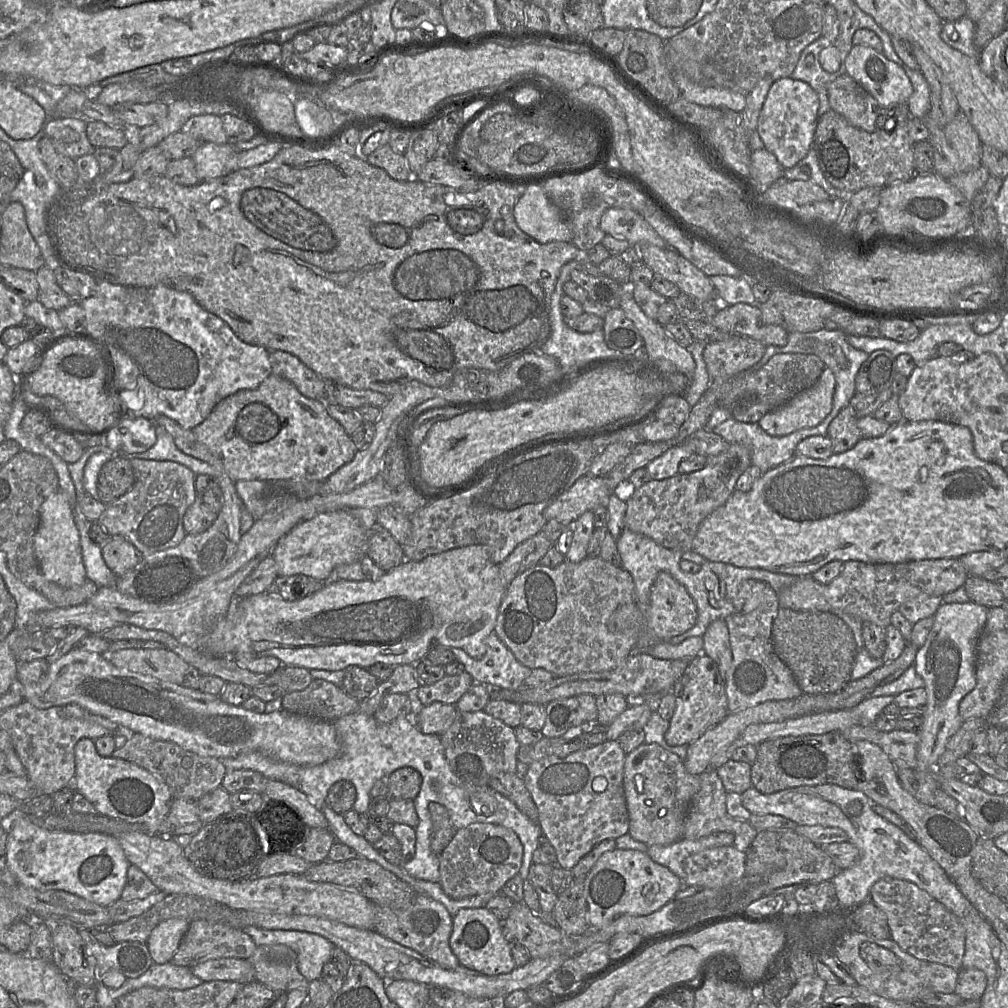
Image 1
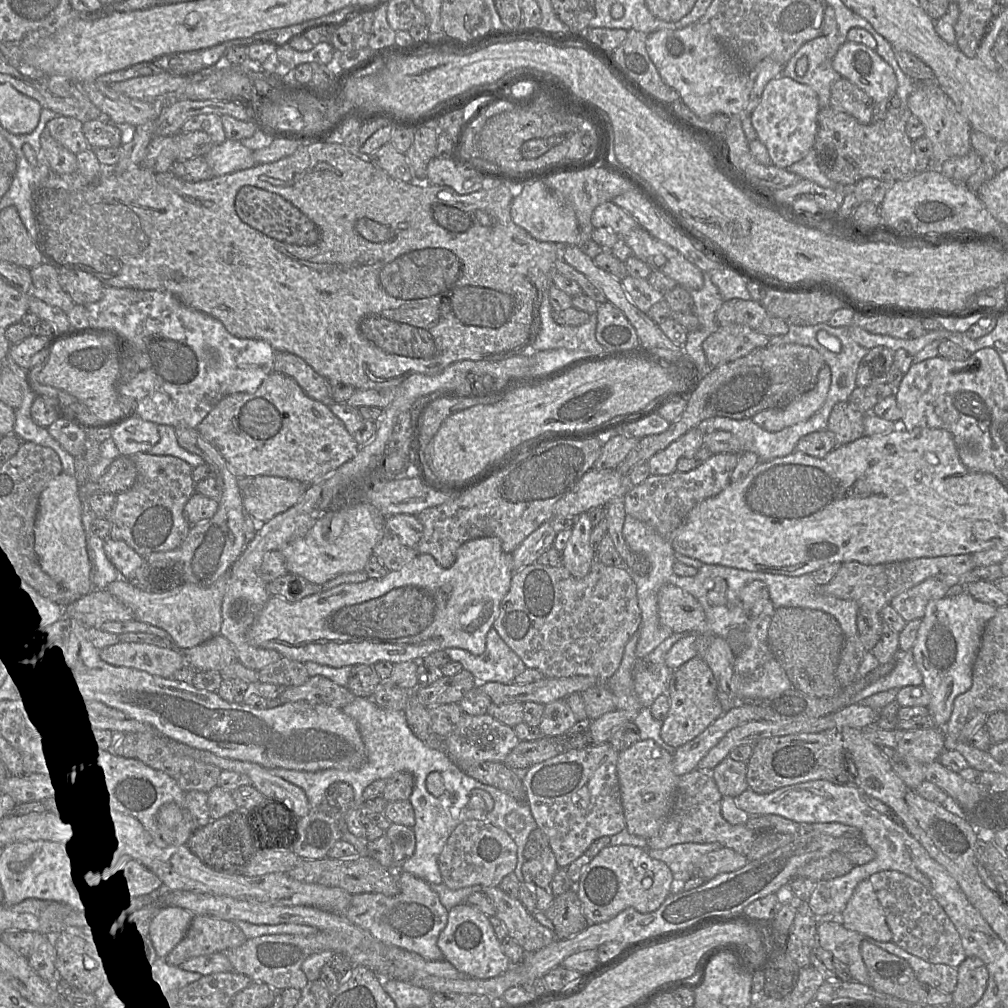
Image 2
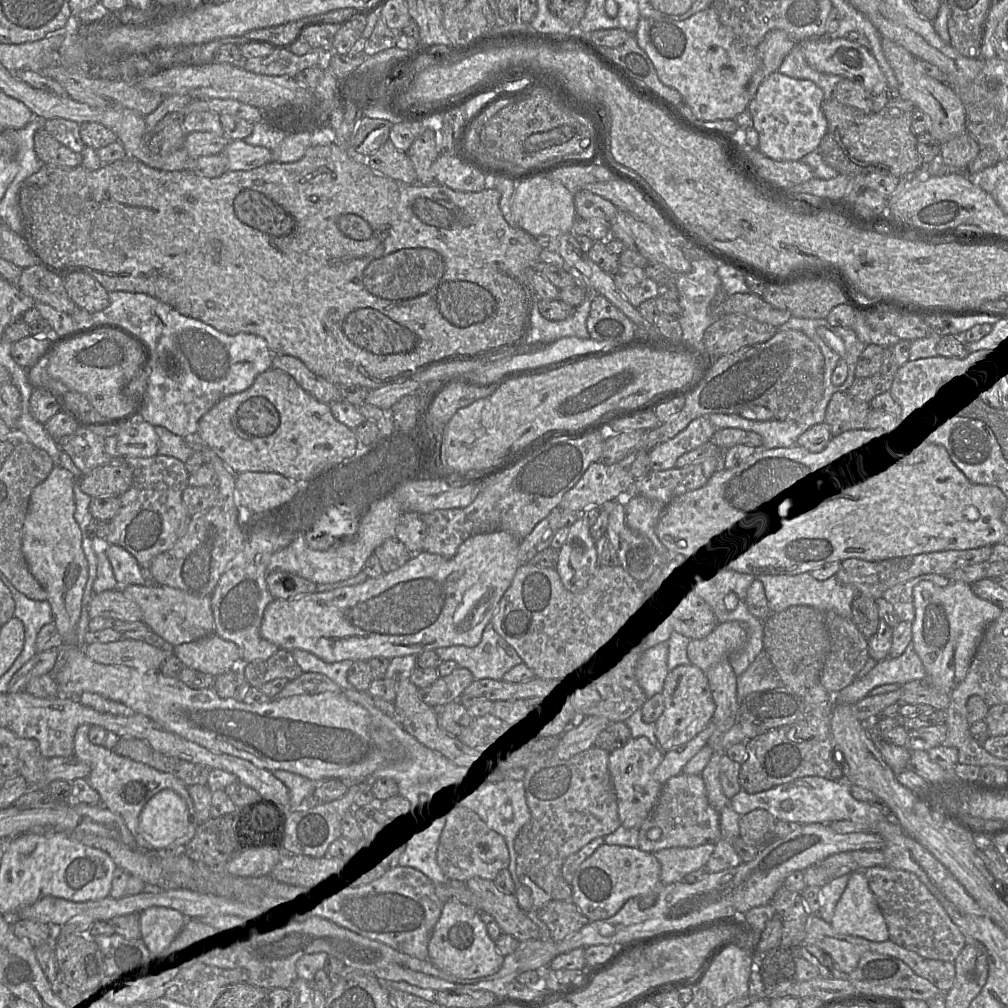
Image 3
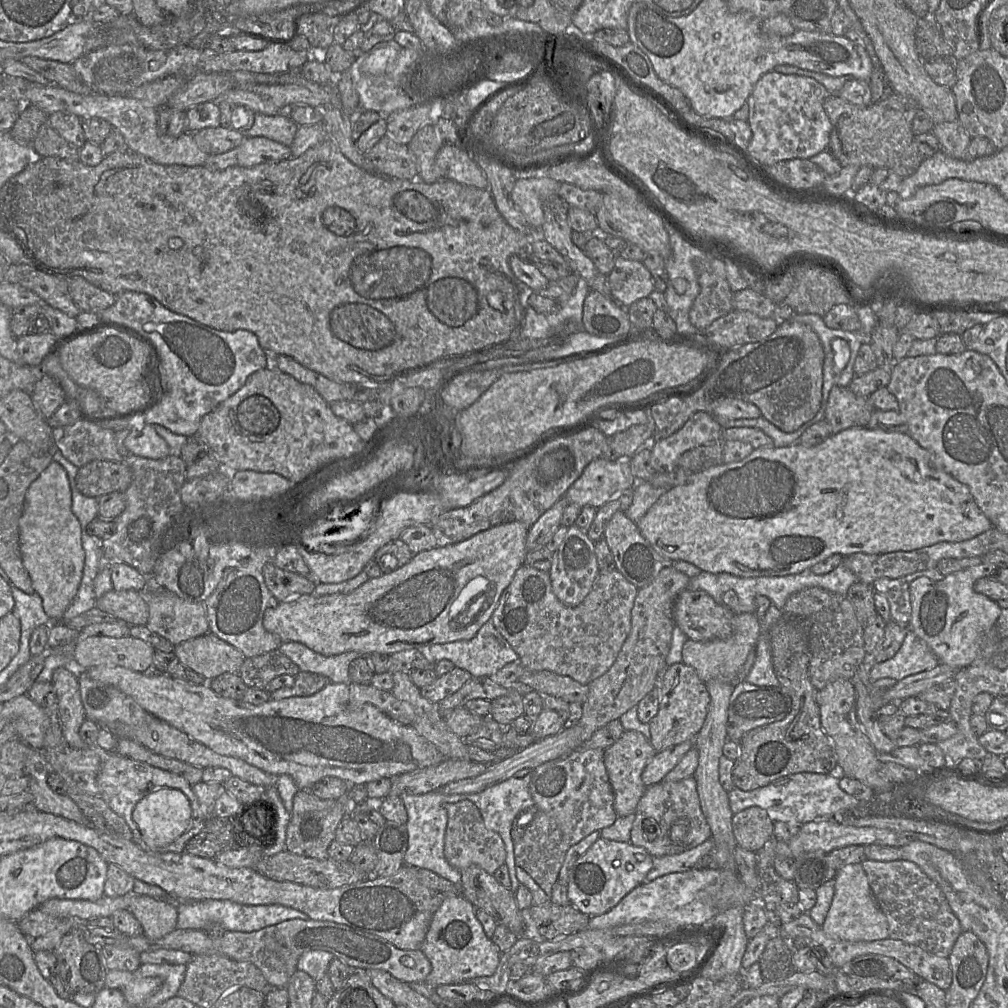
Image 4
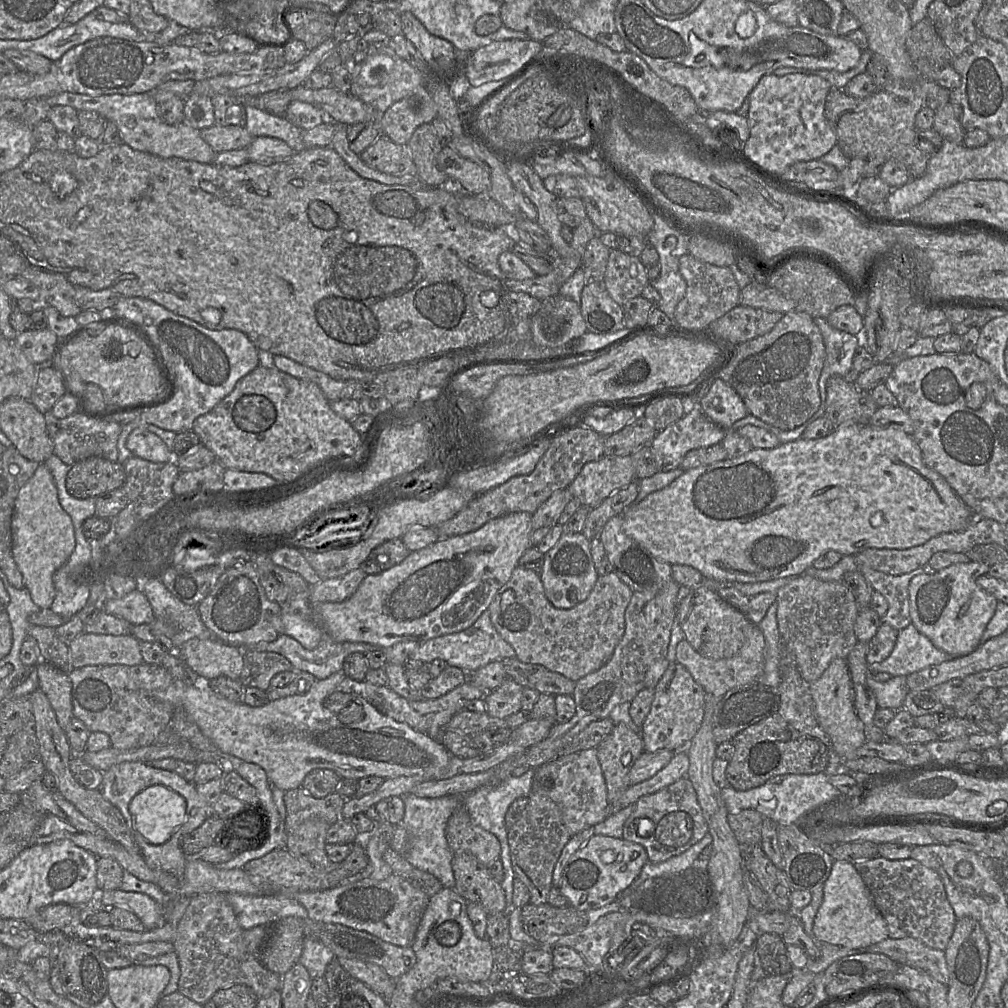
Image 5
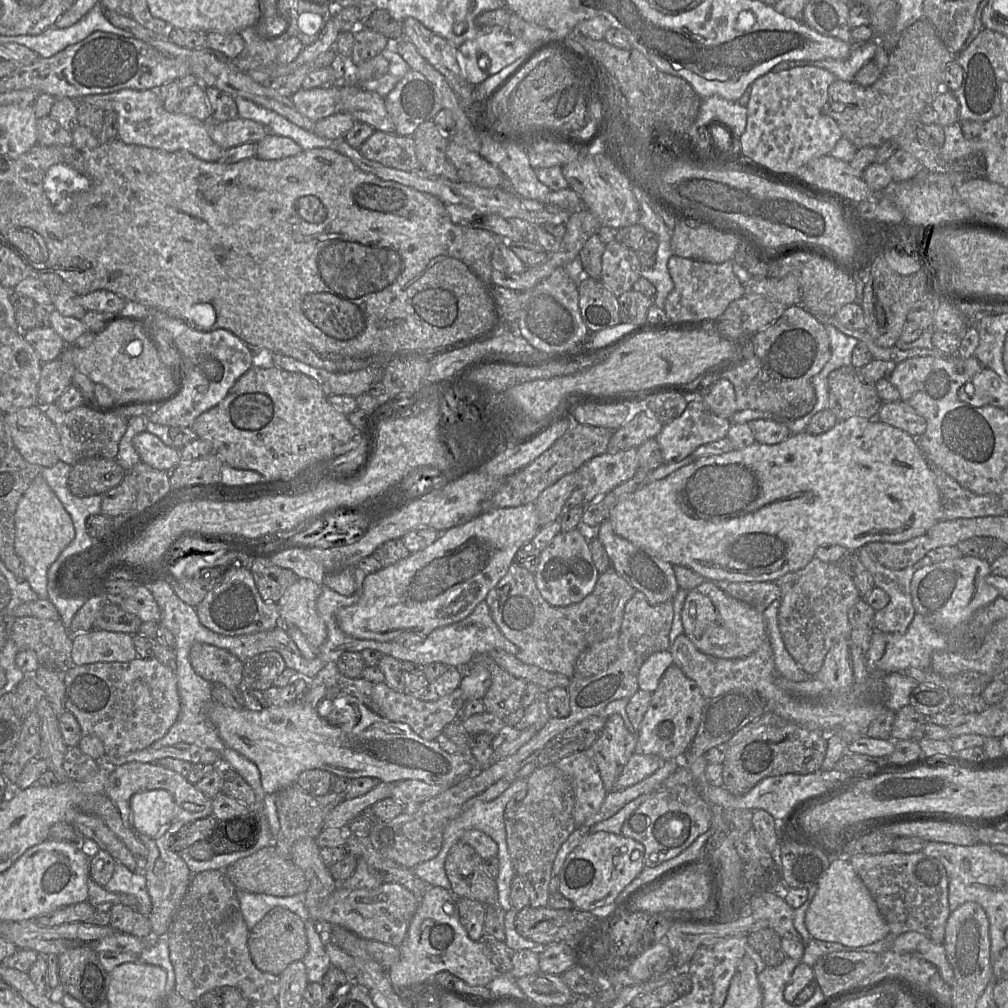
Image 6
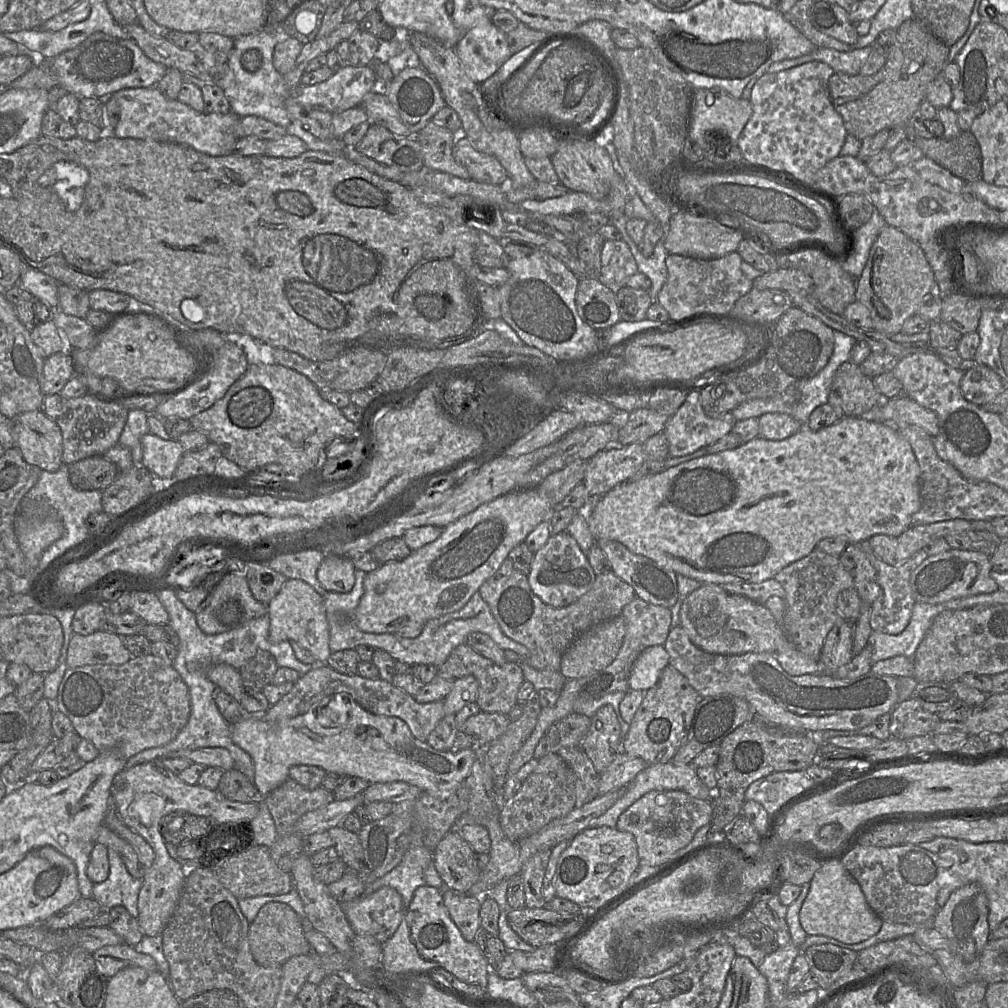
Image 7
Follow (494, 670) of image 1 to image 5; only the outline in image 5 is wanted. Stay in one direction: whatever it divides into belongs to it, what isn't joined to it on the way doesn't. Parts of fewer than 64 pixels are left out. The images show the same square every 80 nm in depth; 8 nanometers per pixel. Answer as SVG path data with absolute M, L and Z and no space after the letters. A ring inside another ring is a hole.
M485 610L469 628L420 643L411 654L410 659L420 660L424 663L431 663L436 659L441 659L446 661L449 666L458 667L466 673L472 674L490 662L514 657L516 657L515 650L500 636L491 622L489 610Z

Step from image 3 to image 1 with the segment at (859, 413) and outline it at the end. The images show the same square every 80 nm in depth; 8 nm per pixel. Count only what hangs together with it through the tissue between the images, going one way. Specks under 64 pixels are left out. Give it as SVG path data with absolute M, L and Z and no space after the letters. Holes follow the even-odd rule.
M849 406L843 408L832 420L827 430L827 436L832 442L833 453L846 452L863 438L857 422L858 418Z

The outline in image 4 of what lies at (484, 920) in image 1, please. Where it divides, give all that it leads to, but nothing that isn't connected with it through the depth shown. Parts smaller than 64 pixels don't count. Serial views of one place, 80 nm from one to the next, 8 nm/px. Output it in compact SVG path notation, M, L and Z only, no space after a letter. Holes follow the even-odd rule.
M459 894L446 897L434 913L421 947L432 967L424 982L429 987L465 983L495 973L502 952L485 934L475 911L473 904Z

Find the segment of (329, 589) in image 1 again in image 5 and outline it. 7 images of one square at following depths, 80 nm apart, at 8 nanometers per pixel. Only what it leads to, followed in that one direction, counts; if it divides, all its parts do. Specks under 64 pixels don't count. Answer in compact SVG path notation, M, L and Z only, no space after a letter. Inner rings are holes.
M513 512L491 519L480 528L466 534L440 538L437 542L426 548L411 551L409 555L397 565L380 571L378 574L368 574L354 594L347 600L342 602L322 602L318 604L310 604L309 615L300 614L299 612L288 612L285 609L285 606L282 606L281 614L272 616L272 625L279 635L286 634L293 637L307 650L315 649L325 633L329 634L337 642L363 642L387 648L402 641L425 642L438 636L461 632L472 626L479 616L485 610L488 610L489 605L493 601L498 590L509 581L513 570L519 565L520 557L530 546L532 546L530 541L531 522L532 514L528 512Z

